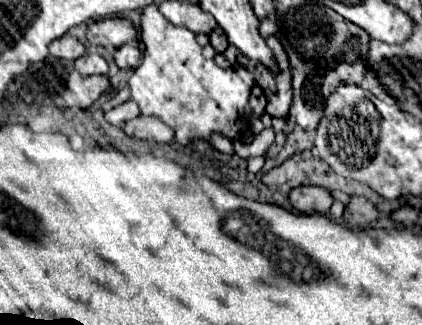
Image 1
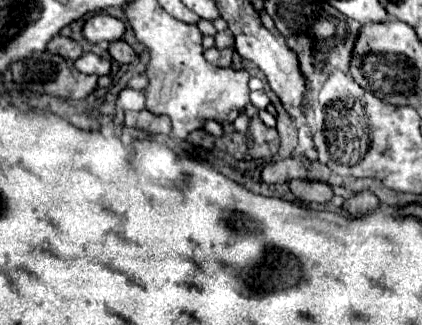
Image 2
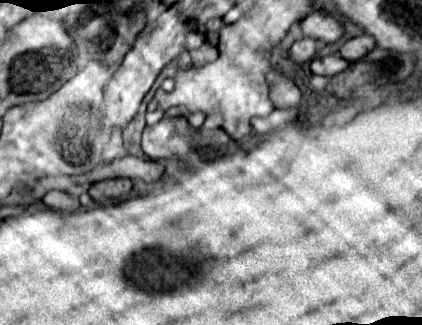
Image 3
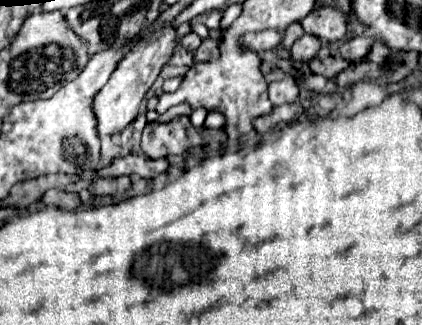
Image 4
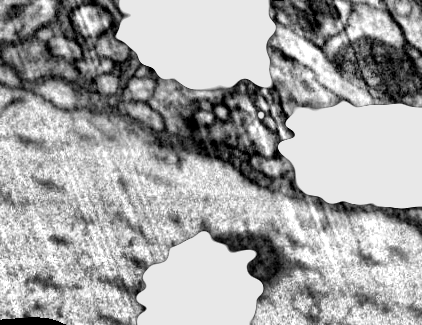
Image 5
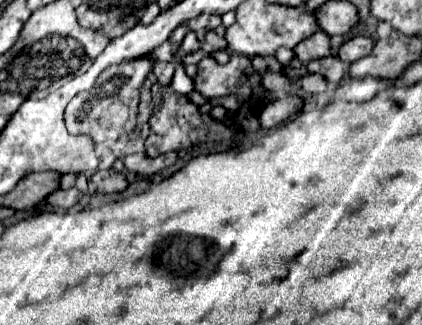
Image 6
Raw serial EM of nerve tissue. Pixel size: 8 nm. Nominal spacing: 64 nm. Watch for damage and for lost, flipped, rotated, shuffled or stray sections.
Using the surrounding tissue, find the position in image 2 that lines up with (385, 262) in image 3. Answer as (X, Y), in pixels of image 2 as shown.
(36, 262)

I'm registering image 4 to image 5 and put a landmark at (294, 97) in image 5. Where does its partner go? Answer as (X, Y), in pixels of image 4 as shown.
(127, 97)

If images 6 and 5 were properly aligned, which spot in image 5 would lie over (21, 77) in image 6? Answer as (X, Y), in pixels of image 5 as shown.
(400, 77)

